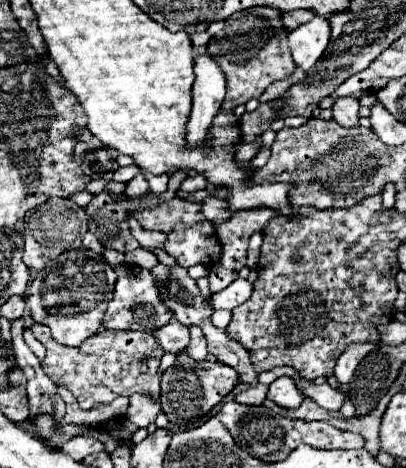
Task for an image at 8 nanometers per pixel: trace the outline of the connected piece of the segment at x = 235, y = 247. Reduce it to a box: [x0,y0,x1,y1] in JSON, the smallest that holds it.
[209,208,277,292]

